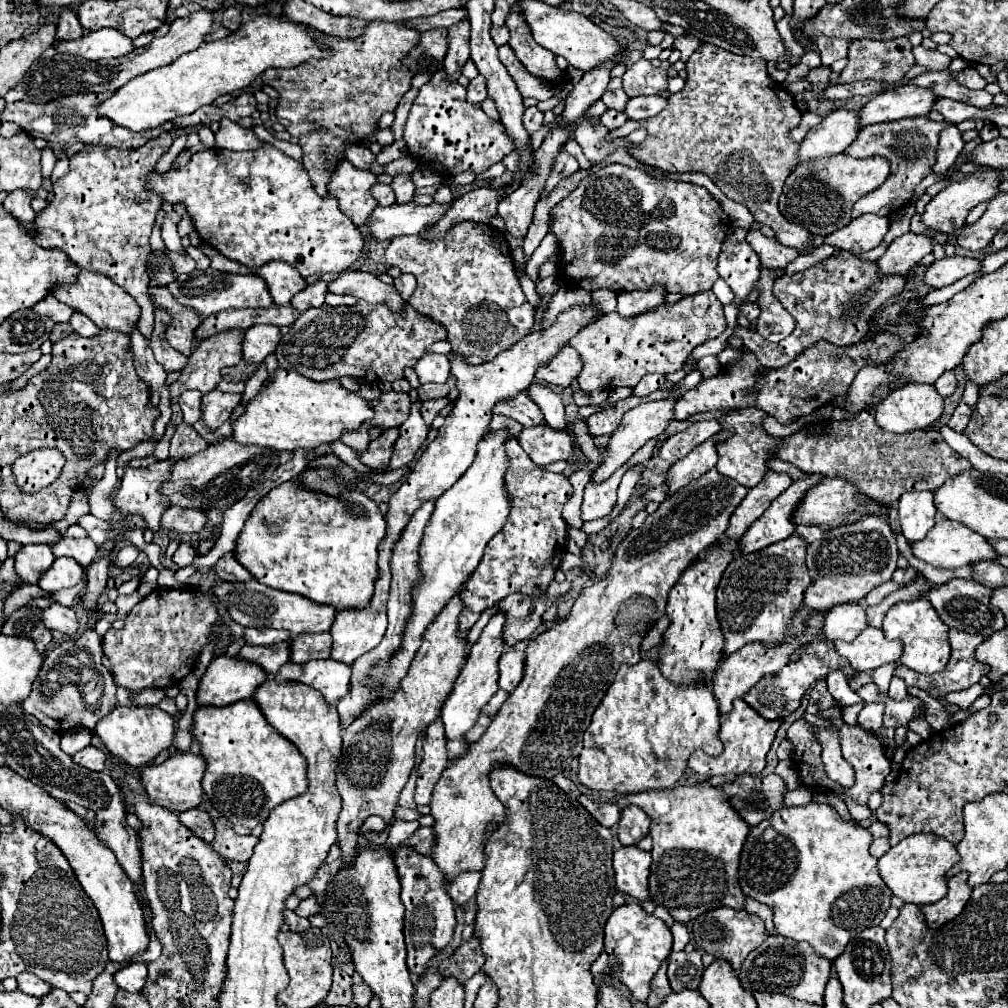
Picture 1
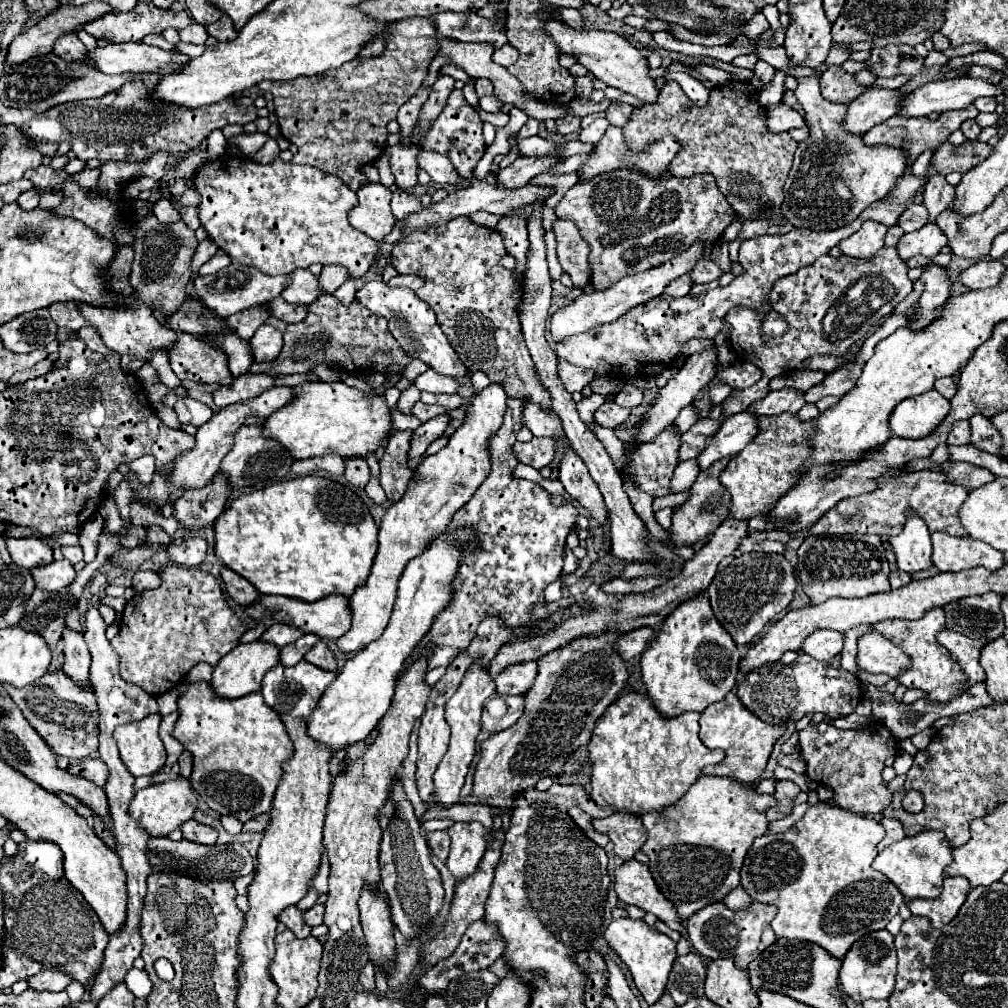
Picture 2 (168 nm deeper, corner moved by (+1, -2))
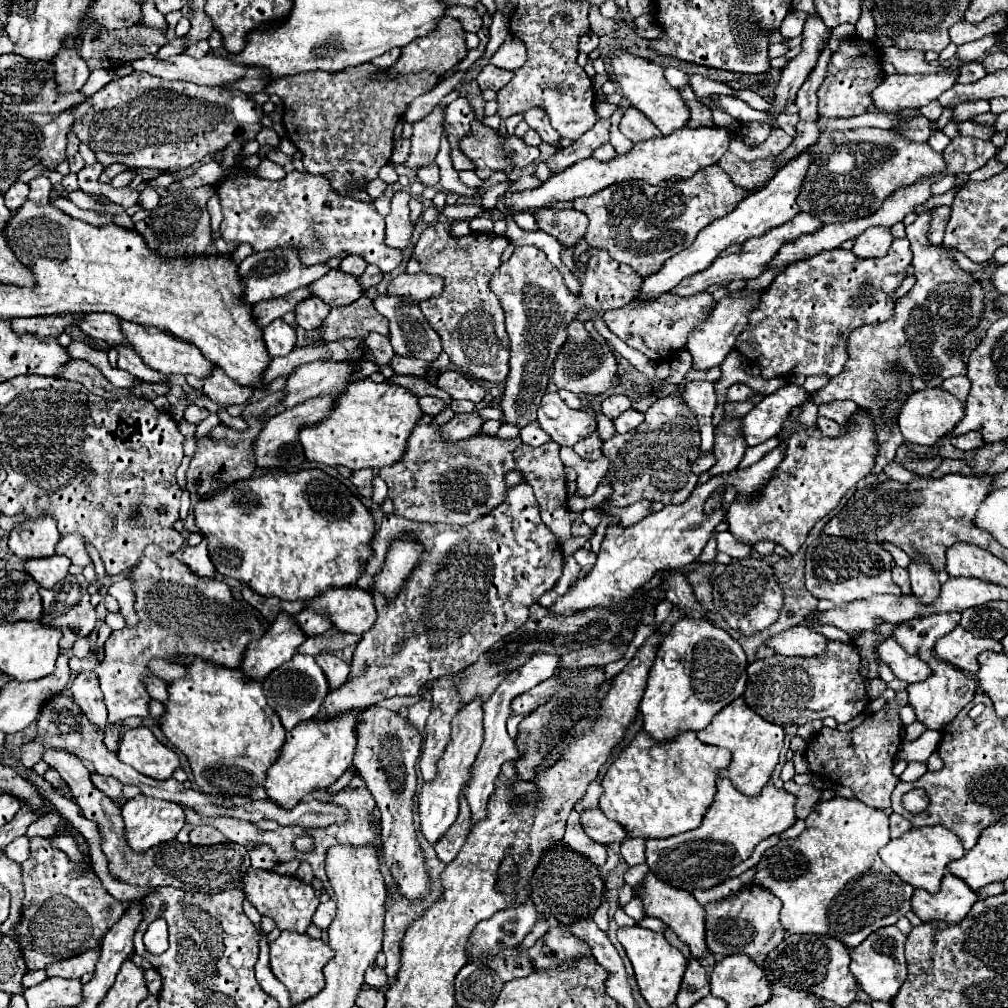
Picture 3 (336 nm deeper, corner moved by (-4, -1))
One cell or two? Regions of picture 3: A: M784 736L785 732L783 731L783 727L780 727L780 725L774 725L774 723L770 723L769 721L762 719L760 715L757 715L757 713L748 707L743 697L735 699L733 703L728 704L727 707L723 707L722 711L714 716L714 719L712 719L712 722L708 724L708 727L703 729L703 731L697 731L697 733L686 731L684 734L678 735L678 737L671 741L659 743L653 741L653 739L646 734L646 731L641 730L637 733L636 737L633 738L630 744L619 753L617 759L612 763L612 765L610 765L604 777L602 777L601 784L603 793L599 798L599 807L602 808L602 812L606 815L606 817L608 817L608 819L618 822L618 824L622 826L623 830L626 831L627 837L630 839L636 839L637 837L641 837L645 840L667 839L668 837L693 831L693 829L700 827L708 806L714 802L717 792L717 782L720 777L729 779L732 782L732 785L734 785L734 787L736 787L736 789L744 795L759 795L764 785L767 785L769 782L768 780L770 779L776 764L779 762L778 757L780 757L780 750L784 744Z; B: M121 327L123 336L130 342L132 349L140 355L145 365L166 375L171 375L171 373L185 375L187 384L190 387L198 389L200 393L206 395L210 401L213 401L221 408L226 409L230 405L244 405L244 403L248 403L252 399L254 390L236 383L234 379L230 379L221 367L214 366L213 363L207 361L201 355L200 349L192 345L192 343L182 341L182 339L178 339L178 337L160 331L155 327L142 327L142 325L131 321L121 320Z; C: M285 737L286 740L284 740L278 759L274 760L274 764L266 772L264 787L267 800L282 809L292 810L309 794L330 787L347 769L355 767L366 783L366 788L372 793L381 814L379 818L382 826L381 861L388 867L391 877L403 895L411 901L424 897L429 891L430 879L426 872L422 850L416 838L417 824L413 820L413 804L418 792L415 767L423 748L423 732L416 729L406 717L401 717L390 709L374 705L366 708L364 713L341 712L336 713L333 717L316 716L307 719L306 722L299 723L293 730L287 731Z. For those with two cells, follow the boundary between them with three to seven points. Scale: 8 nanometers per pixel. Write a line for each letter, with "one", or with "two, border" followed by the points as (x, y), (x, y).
A: two, border (697, 733), (702, 742), (729, 751), (731, 759), (720, 776)
B: two, border (215, 366), (204, 377), (199, 378), (191, 374), (186, 376)
C: two, border (362, 713), (355, 726), (356, 748), (353, 751), (351, 762), (353, 766)

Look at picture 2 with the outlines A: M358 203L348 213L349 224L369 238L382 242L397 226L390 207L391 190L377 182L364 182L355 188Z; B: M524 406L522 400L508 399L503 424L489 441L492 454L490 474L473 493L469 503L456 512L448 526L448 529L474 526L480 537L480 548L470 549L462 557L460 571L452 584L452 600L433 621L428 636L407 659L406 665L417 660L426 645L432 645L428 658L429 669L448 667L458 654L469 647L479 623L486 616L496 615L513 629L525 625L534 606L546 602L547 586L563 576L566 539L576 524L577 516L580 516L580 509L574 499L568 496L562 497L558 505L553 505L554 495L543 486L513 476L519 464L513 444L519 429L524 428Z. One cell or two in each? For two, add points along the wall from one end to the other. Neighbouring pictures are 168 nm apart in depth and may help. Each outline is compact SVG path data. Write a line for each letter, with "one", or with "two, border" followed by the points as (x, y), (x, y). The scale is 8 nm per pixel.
A: one
B: one

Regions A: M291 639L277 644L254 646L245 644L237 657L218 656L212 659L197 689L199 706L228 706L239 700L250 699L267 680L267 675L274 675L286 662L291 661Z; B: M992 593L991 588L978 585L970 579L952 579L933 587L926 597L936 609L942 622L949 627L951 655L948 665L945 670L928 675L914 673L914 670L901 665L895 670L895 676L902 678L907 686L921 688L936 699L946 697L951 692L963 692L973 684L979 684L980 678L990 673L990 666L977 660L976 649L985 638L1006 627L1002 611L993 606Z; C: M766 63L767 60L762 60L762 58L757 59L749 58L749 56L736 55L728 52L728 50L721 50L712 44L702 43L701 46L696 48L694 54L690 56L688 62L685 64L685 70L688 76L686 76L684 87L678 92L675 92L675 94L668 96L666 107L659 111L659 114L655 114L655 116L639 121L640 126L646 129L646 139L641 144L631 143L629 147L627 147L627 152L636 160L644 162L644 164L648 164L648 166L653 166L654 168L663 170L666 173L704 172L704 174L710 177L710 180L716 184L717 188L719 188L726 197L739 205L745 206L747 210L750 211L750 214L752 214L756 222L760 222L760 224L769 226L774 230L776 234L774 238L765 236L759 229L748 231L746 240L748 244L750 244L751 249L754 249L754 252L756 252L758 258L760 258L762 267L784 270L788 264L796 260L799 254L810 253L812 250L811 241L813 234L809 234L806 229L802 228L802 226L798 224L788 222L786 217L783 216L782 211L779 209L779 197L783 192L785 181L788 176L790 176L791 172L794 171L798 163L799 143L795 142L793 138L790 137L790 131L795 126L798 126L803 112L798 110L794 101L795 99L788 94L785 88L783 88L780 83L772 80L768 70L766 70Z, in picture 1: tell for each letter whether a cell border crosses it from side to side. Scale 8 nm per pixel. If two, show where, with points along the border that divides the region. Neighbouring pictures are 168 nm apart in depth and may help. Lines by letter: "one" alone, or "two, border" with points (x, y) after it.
A: two, border (236, 658), (258, 663), (268, 673)
B: two, border (949, 628), (962, 629), (970, 633), (981, 633), (985, 637)
C: two, border (774, 237), (785, 245), (793, 247), (799, 253)

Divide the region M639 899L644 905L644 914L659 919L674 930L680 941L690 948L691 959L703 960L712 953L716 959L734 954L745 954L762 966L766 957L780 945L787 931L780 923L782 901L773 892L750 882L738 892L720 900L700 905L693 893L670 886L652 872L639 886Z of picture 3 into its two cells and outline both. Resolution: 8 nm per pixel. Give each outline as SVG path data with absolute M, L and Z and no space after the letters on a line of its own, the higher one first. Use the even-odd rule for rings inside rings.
M652 872L647 873L646 878L639 886L639 899L644 905L644 914L659 919L665 926L674 930L680 941L690 948L691 959L703 960L711 953L706 943L706 924L704 906L698 903L693 893L679 887L670 886L658 879Z
M754 882L744 885L729 897L711 901L703 906L706 924L705 939L716 959L745 954L758 966L762 966L769 953L787 936L787 931L782 927L779 918L782 901L773 895L773 892Z

